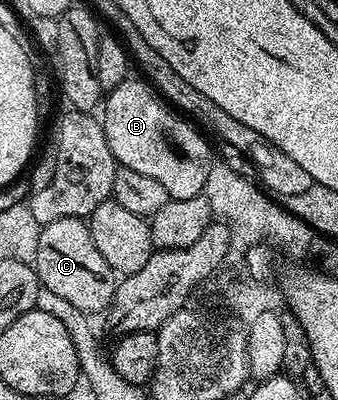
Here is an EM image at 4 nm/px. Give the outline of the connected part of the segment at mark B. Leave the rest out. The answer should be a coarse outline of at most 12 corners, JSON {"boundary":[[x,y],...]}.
{"boundary":[[147,79],[102,104],[117,165],[169,197],[203,193],[214,155]]}

